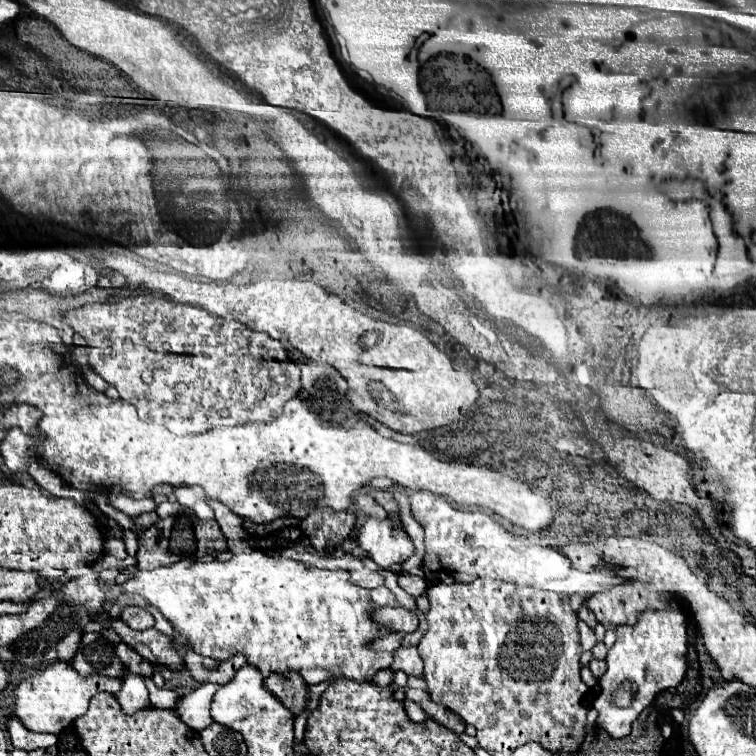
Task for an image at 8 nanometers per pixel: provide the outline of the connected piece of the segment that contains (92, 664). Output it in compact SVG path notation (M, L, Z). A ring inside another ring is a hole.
M93 632L83 636L79 652L71 660L71 666L81 676L89 676L91 672L101 672L103 676L123 680L125 672L127 672L125 666L121 664L121 660L115 656L115 646Z

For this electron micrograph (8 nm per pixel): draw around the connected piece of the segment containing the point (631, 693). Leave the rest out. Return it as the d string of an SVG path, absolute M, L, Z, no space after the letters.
M645 610L639 614L635 626L617 626L617 642L607 654L607 672L599 680L601 694L595 700L595 708L599 712L597 724L611 736L623 738L631 732L633 720L655 700L655 696L663 690L675 688L681 684L687 672L687 628L685 628L685 614L681 610Z

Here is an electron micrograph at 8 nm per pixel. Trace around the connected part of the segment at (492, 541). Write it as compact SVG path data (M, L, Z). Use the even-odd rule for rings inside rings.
M415 492L409 496L411 512L425 530L425 556L423 566L431 572L455 570L471 574L475 578L493 578L503 582L517 582L519 586L535 586L541 590L553 590L561 594L585 594L607 592L621 584L623 578L609 570L581 572L575 570L561 552L533 544L527 536L515 536L507 532L499 522L483 512L455 510L447 500L431 492Z

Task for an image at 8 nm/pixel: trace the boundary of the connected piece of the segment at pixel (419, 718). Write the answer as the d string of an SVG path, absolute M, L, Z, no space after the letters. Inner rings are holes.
M405 700L403 704L405 704L405 712L407 712L407 716L409 716L413 722L423 722L423 720L427 718L425 712L419 708L419 704L415 704L415 702L411 702L411 700Z

